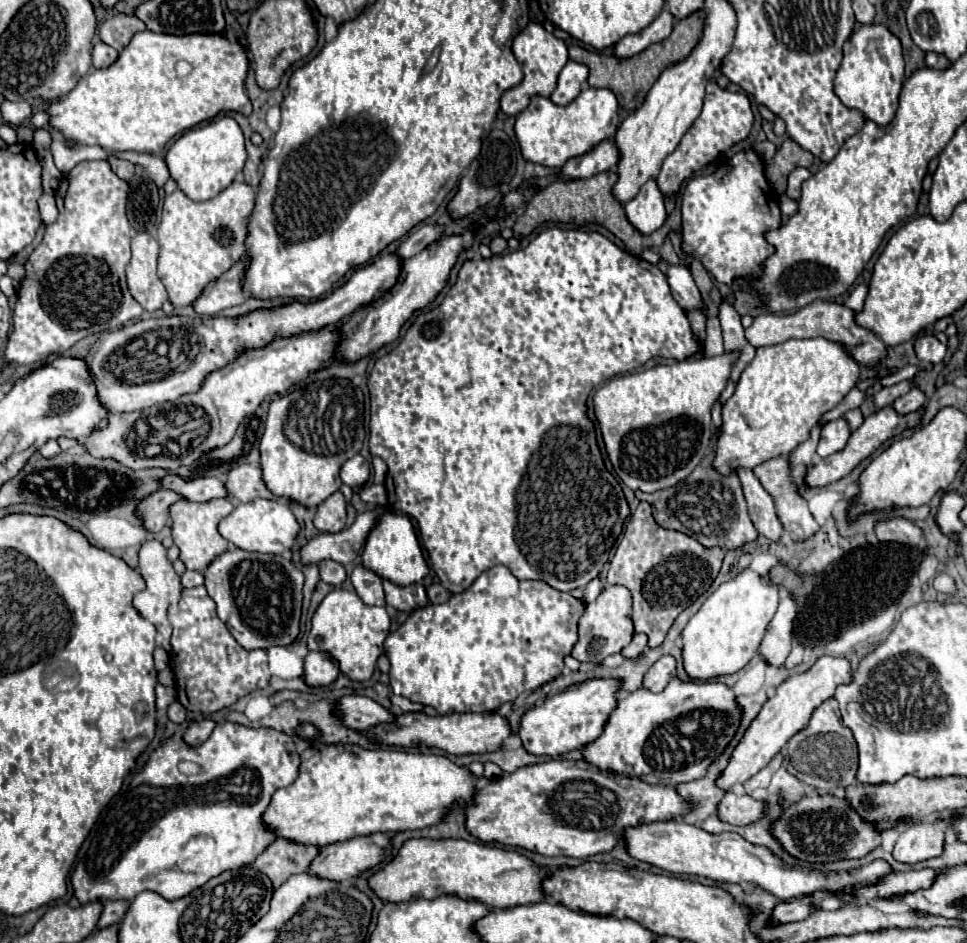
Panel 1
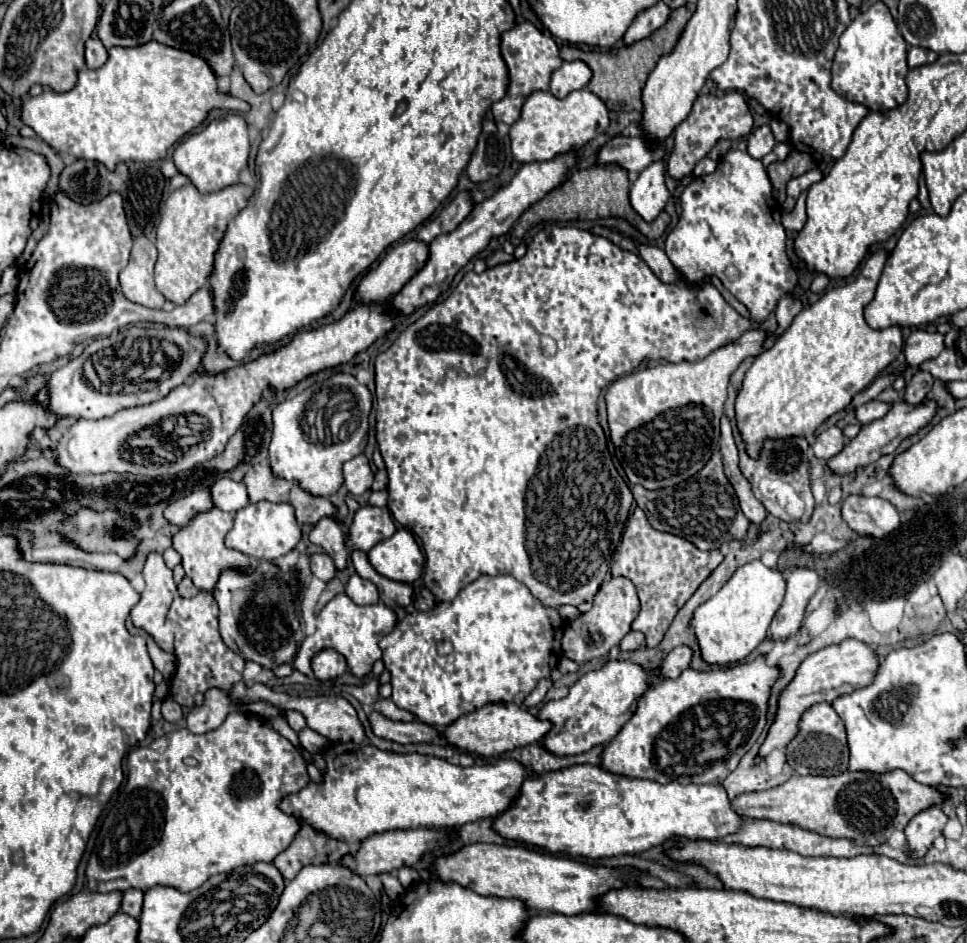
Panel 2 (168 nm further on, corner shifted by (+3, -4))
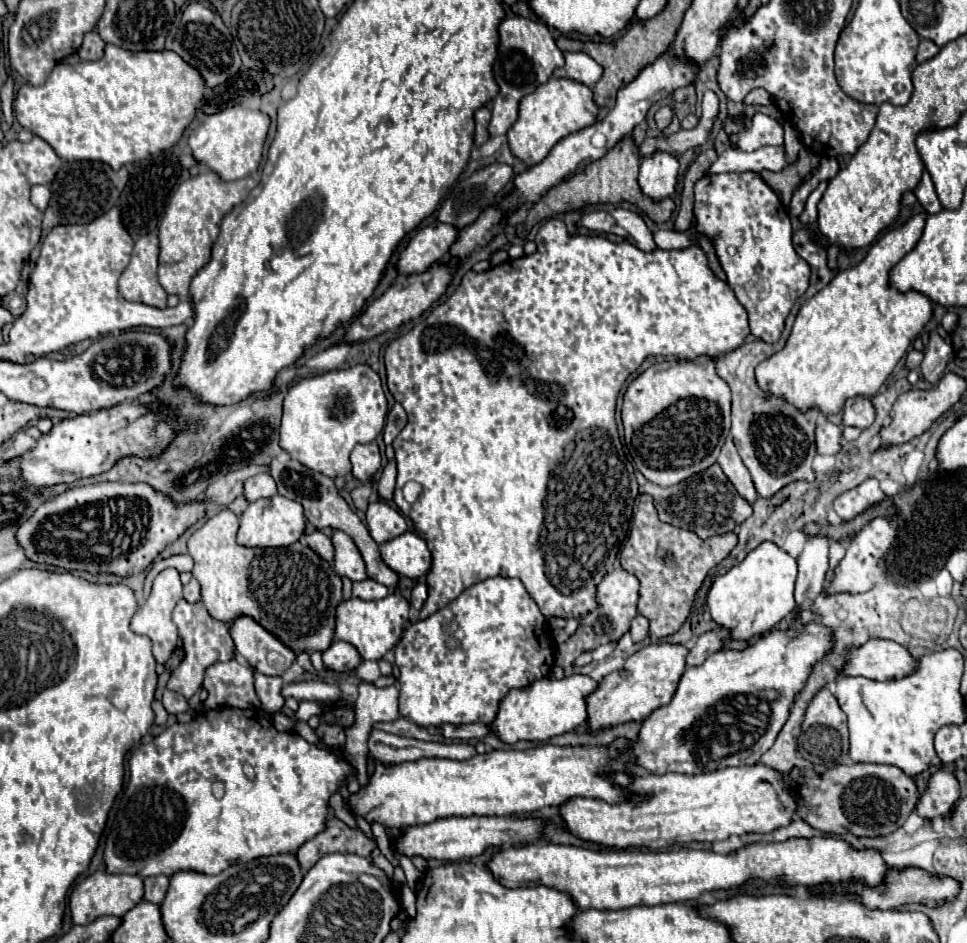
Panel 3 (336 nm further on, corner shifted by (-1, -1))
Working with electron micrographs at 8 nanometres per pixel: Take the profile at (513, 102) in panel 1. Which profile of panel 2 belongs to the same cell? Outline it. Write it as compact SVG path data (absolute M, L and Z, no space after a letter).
M524 21L520 25L516 25L514 29L506 31L502 35L500 49L502 49L504 61L508 65L510 85L508 85L506 97L492 105L492 115L496 121L504 121L506 125L512 125L520 117L520 107L530 93L550 89L550 75L552 75L552 71L556 71L562 65L562 59L560 59L558 45L554 43L554 39L550 35L542 33L540 29L536 29L530 21Z

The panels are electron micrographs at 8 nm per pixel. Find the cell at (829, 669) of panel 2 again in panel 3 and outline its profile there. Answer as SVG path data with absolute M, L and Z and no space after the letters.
M870 640L850 652L844 676L866 676L870 680L896 680L914 674L918 656L892 640Z

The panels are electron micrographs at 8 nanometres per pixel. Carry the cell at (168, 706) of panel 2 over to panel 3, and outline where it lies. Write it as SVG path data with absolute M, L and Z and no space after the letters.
M164 690L162 704L164 704L164 708L166 708L168 714L180 714L180 712L186 712L188 710L186 698L180 696L178 692L172 692L172 690Z

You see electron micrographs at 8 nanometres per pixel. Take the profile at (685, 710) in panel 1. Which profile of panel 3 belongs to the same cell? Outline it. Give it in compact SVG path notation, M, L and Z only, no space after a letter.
M810 622L798 636L788 636L786 630L770 630L742 650L720 650L714 652L704 664L686 668L672 702L654 710L644 720L636 742L636 762L652 774L700 774L726 766L758 764L760 756L772 748L782 726L786 724L794 698L804 688L812 666L832 652L832 648L834 632L824 624Z

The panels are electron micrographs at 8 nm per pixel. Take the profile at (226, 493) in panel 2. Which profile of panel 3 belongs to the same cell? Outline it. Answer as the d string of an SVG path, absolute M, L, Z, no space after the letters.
M256 474L244 482L244 494L248 502L254 502L258 498L270 498L276 492L276 482L270 474Z

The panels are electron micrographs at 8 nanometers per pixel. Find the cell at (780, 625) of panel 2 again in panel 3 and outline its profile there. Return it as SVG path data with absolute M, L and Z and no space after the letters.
M810 536L802 554L798 556L798 580L796 580L796 602L800 604L806 596L818 596L824 590L828 572L828 536Z

